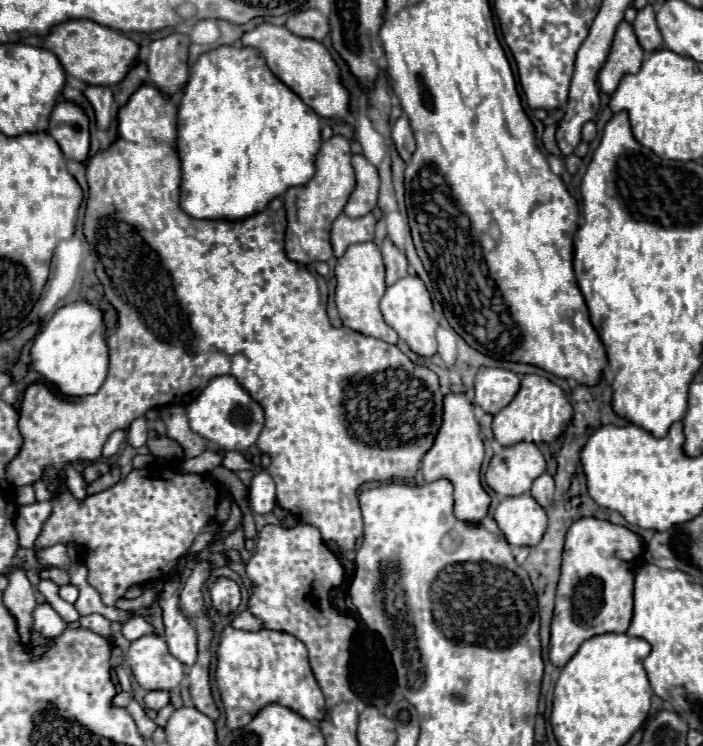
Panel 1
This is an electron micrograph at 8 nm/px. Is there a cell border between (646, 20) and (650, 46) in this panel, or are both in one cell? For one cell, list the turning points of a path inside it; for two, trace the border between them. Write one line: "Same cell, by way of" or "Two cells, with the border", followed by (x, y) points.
Same cell, by way of (652, 24), (652, 45)

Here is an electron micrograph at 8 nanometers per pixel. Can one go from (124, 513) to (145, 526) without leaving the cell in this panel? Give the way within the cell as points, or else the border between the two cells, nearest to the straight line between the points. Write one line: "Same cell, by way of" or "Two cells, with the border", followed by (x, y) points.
Same cell, by way of (129, 524)

